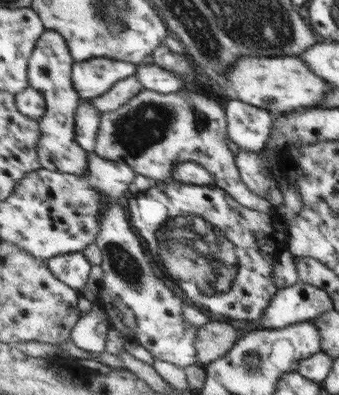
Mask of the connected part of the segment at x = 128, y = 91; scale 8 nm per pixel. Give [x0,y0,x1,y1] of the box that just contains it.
[81,75,144,114]

